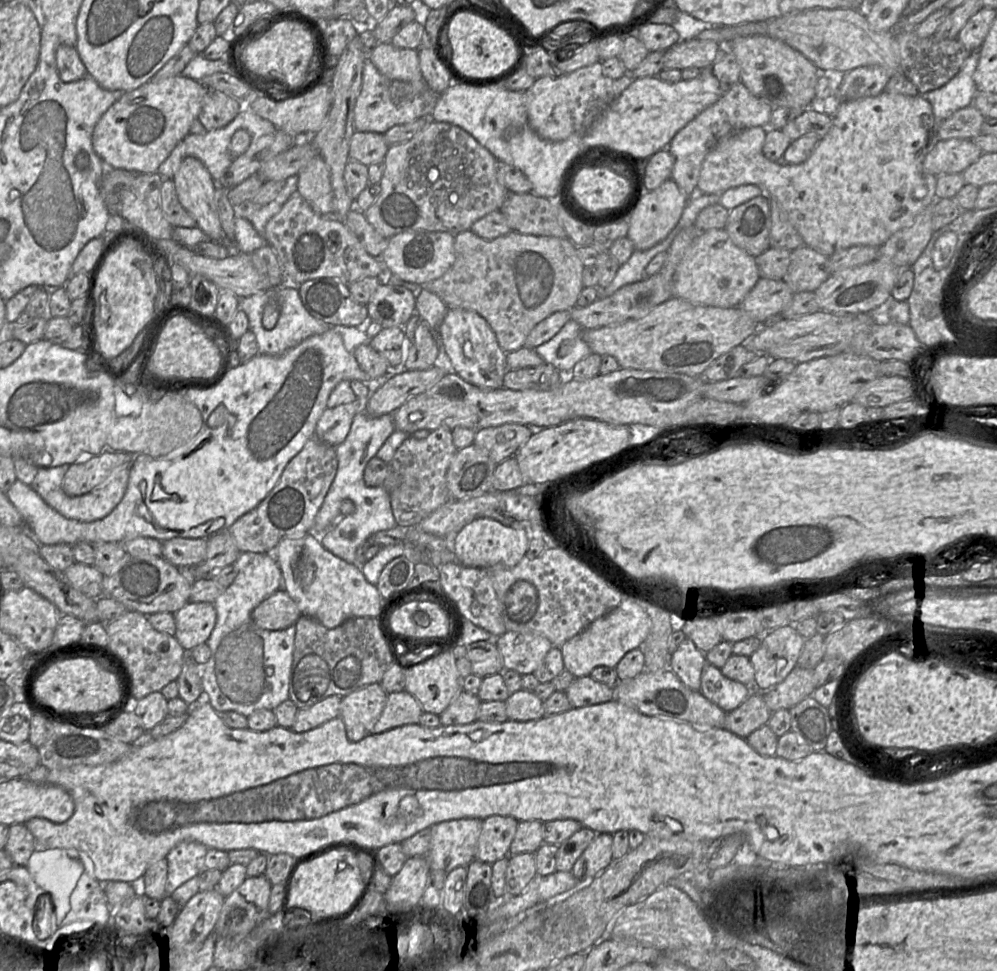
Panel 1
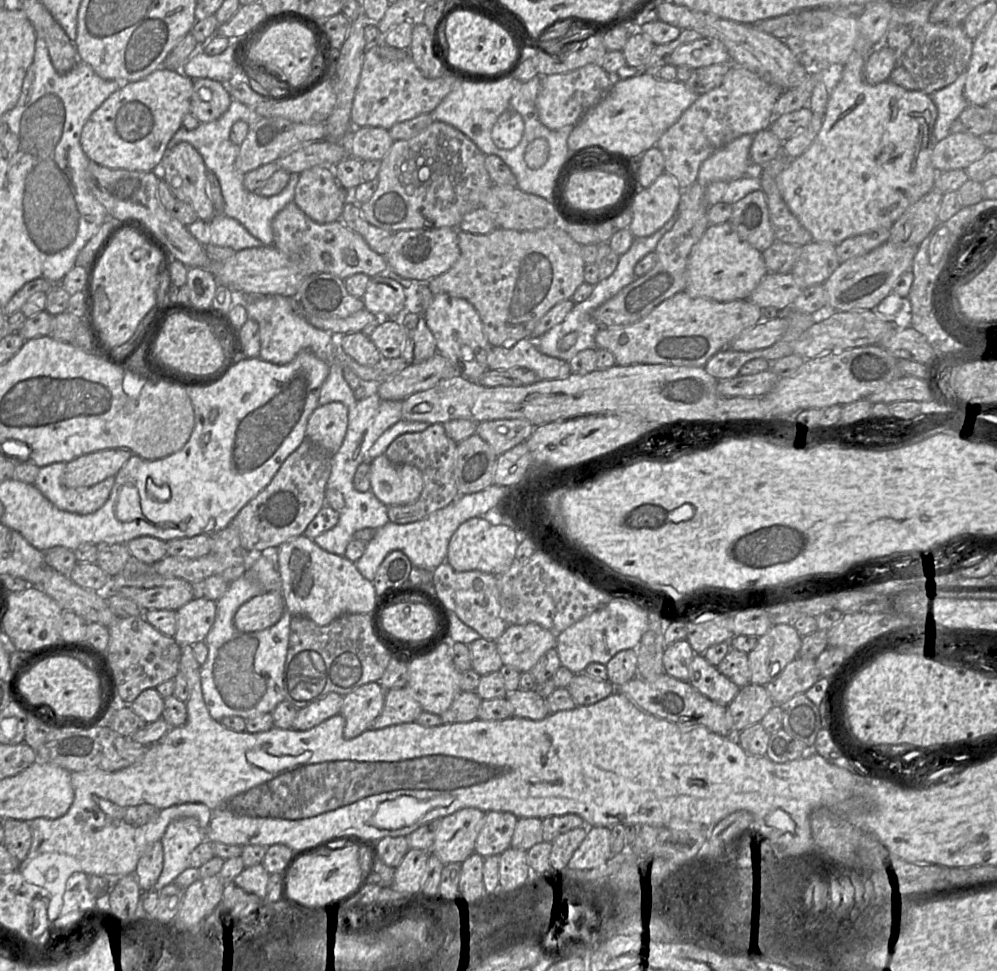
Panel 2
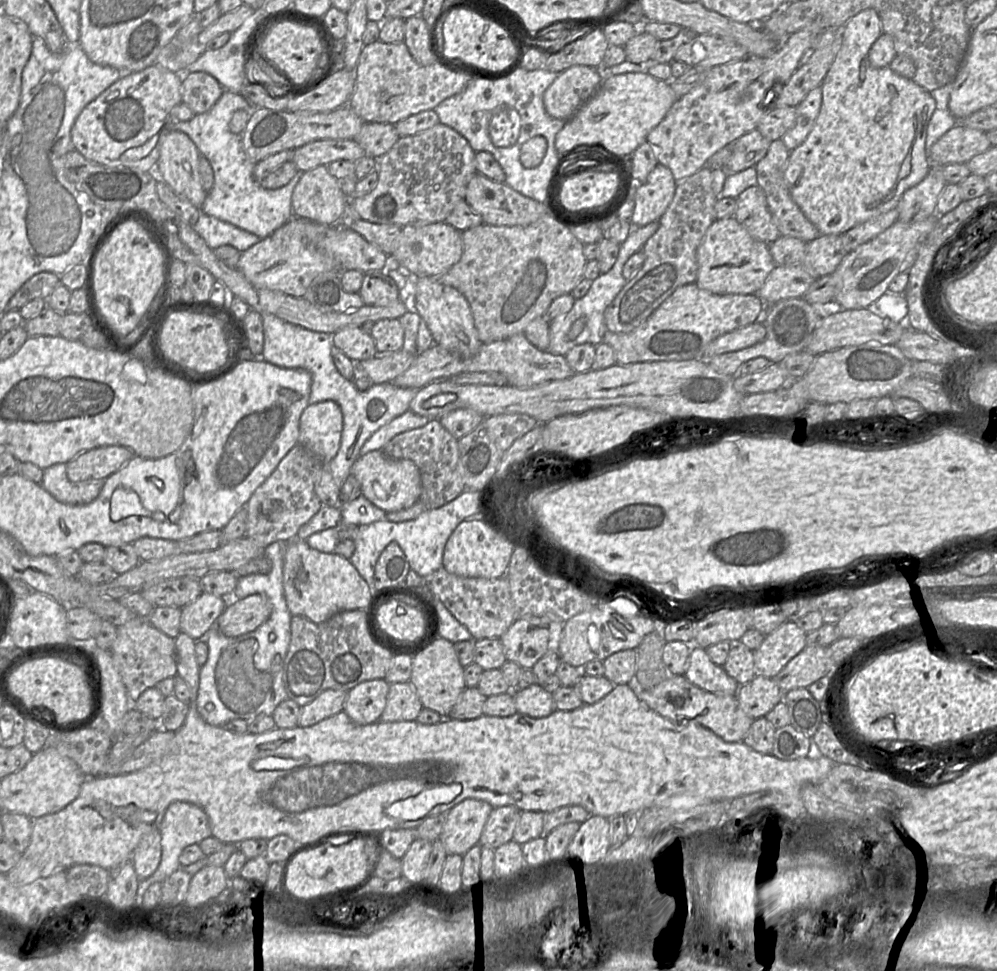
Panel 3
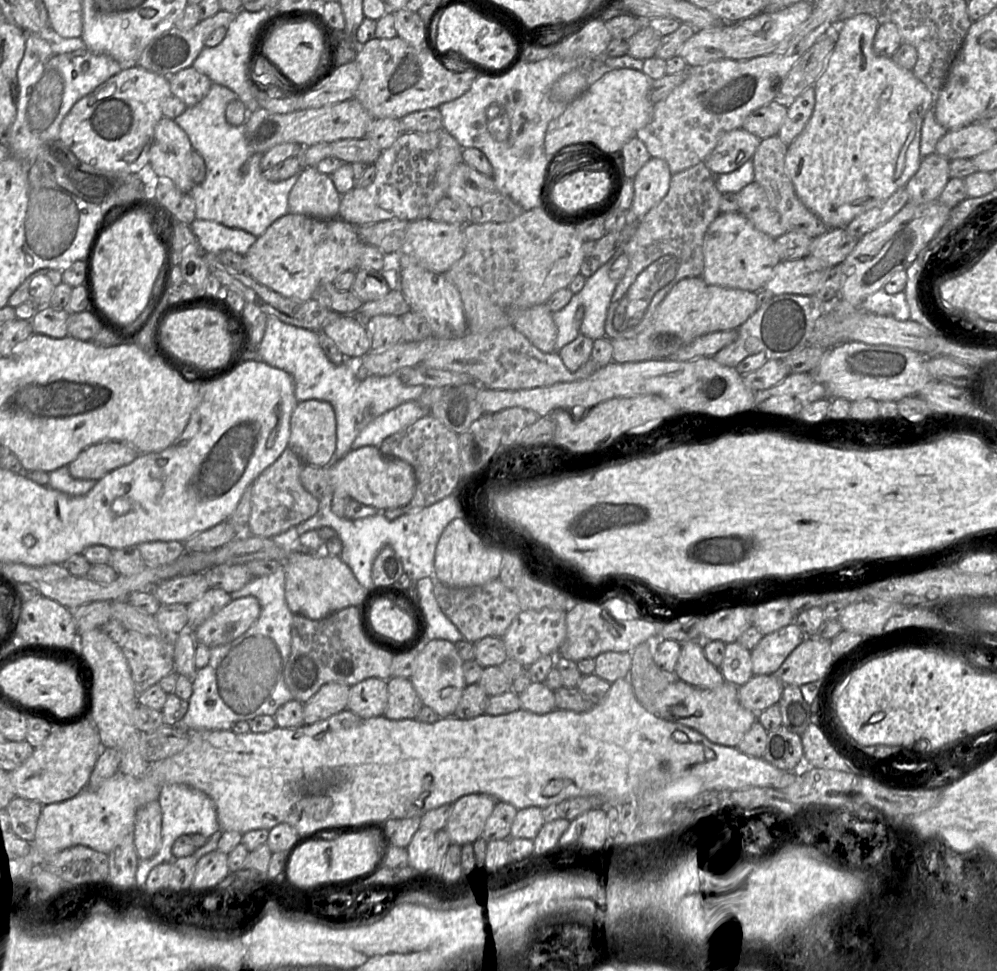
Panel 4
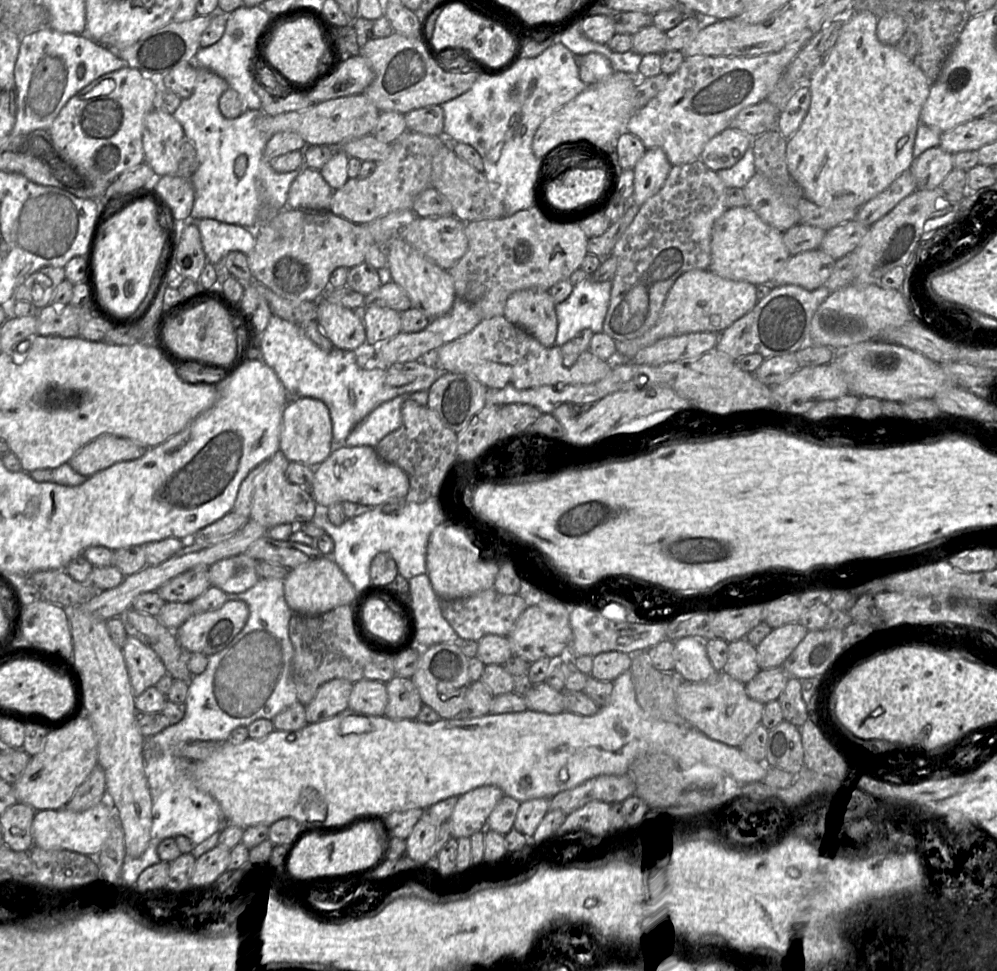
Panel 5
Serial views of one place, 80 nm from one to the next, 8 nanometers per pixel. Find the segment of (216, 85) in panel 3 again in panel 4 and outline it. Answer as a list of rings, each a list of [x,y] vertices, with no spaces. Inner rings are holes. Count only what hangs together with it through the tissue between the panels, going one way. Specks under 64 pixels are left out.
[[[188,67],[168,77],[172,95],[187,107],[198,104],[209,92],[212,81],[195,68]]]

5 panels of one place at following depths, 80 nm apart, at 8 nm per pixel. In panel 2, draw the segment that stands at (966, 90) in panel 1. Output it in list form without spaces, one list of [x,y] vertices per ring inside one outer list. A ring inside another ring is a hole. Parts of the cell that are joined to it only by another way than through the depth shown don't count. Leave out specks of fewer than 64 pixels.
[[[963,71],[951,84],[929,95],[937,108],[937,118],[933,128],[936,142],[950,134],[952,122],[969,105],[963,95],[965,81],[966,72]]]

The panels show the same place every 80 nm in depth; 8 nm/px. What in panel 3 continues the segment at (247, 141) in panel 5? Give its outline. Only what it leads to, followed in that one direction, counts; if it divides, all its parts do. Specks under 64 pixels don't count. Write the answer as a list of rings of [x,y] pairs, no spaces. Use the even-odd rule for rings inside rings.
[[[224,90],[210,110],[194,115],[189,121],[169,121],[168,130],[181,131],[188,135],[200,154],[211,164],[214,184],[207,193],[201,212],[263,239],[294,217],[292,193],[305,171],[298,170],[286,185],[277,189],[266,189],[255,180],[253,170],[256,163],[246,154],[242,145],[242,135],[234,134],[229,129],[230,120],[236,110],[253,113],[255,108],[262,107],[250,104],[240,93]]]

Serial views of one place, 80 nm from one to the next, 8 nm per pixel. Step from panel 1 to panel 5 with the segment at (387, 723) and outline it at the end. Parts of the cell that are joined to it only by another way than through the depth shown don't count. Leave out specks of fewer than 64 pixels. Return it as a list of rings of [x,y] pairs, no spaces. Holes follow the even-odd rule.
[[[396,675],[386,685],[388,704],[384,715],[390,719],[416,719],[424,704],[412,679]]]

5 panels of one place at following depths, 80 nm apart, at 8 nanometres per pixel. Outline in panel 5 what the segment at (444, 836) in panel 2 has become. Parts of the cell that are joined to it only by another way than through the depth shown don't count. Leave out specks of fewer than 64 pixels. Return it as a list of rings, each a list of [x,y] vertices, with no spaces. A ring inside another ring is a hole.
[[[494,785],[481,786],[459,796],[447,820],[452,838],[470,838],[474,833],[484,831],[490,813],[504,796],[504,792]]]

